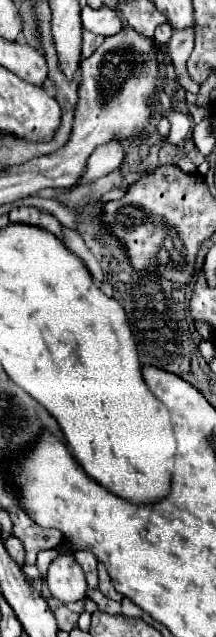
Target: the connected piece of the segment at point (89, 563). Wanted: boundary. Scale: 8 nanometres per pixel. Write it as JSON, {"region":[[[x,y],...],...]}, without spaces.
{"region":[[[75,551],[73,557],[75,557],[75,561],[81,565],[81,569],[85,571],[89,587],[91,587],[91,589],[97,589],[99,577],[97,577],[97,559],[95,559],[95,555],[93,555],[91,551]]]}

